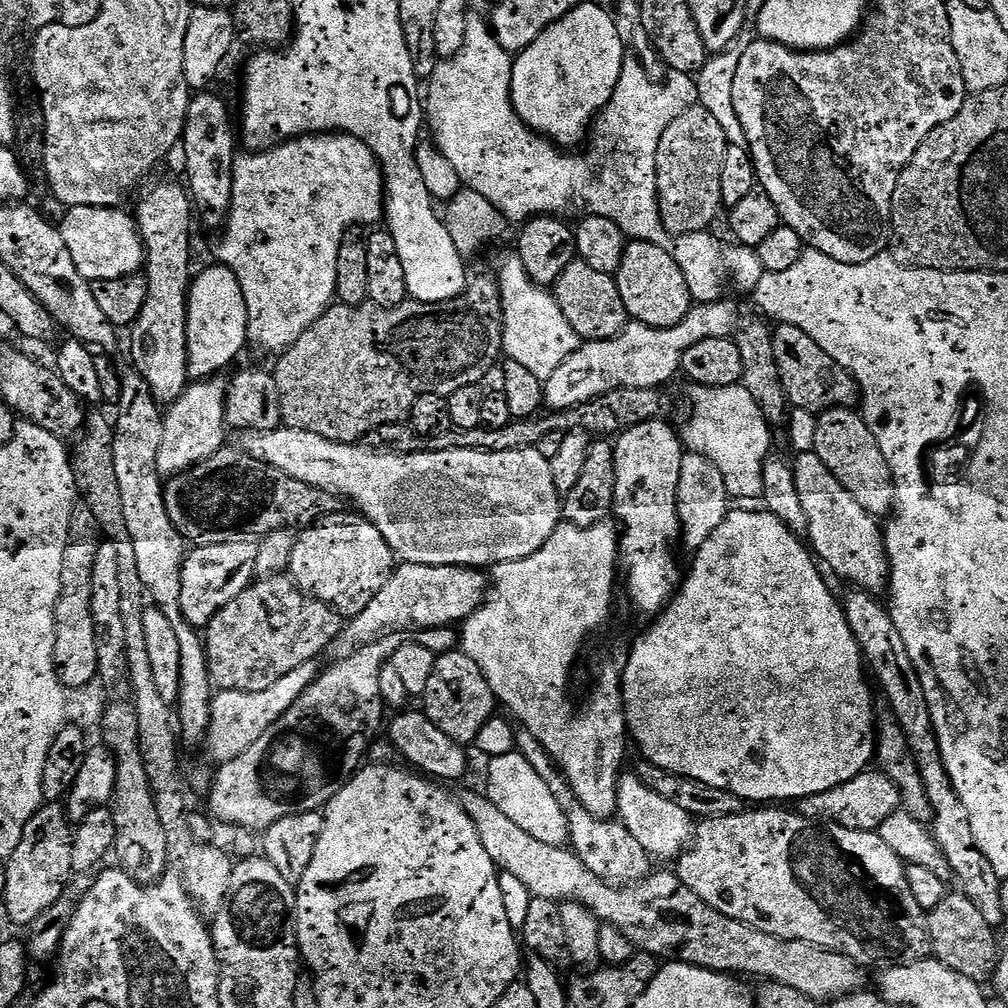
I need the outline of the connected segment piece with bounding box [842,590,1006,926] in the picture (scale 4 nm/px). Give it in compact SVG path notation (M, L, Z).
M852 590L842 603L846 622L850 622L850 630L860 644L860 651L869 669L876 671L876 680L892 707L891 715L897 724L902 726L906 740L914 758L918 762L918 770L926 786L926 794L932 803L932 819L930 826L936 841L942 846L946 858L952 866L952 875L962 887L962 895L970 898L974 906L993 926L1005 923L1002 914L1002 881L999 874L990 866L990 858L982 854L978 842L974 842L974 830L970 830L970 814L962 803L958 790L950 782L950 774L944 765L940 753L940 743L934 730L934 722L930 714L930 706L926 702L926 690L922 690L922 678L918 678L918 670L914 670L914 662L910 662L910 653L906 650L906 642L902 642L902 634L898 634L898 626L894 622L889 605L880 601L879 595L863 590Z

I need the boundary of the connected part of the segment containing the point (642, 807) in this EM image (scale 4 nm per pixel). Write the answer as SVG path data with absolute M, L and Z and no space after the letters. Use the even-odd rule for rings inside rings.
M634 774L621 775L617 811L620 823L630 830L630 834L634 834L642 850L646 850L646 854L657 861L675 861L689 847L694 832L692 815L682 810L682 806L674 806L674 802L666 802L662 794L654 794L654 790L650 790L650 786L646 786L646 782Z

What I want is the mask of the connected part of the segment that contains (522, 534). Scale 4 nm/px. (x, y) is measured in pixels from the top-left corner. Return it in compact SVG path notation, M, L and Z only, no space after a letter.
M281 426L269 432L253 432L243 438L245 439L242 441L244 451L250 453L254 458L282 470L282 474L290 474L290 478L298 478L298 482L306 482L318 490L329 492L331 496L337 498L345 496L346 499L353 500L356 503L355 511L379 530L382 538L386 538L386 542L401 561L409 564L429 564L435 568L458 564L484 570L489 566L530 558L530 554L534 554L534 550L542 550L542 546L546 546L550 534L554 534L554 530L559 528L562 523L562 494L554 484L552 461L542 458L542 454L535 447L506 450L505 452L484 452L481 448L459 448L441 452L394 454L393 452L375 452L372 448L360 444L330 442L326 438L318 438L318 434L310 434L306 430L287 426Z

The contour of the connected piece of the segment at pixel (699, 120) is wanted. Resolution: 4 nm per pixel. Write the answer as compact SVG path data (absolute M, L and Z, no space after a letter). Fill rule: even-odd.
M697 106L686 110L670 126L666 126L666 134L662 134L662 142L658 142L658 198L660 213L666 230L673 238L678 236L695 236L709 231L708 228L722 212L722 158L726 158L729 142L722 126L709 110Z

